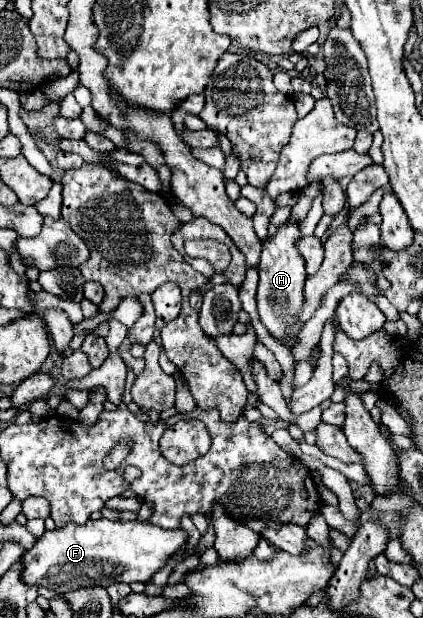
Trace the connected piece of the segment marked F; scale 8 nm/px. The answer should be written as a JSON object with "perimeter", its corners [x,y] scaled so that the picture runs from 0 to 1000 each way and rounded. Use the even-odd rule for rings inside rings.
{"perimeter":[[[206,843],[201,850],[163,846],[144,856],[106,859],[87,879],[50,898],[50,940],[87,943],[139,963],[191,950],[258,950],[267,943],[348,943],[400,901],[428,888],[442,872],[433,856],[381,856],[348,843]]]}

